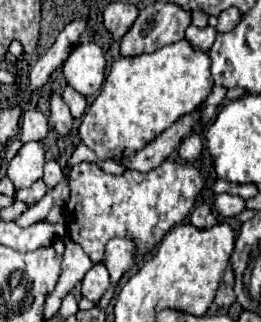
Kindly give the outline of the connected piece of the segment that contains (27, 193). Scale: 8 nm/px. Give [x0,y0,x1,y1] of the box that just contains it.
[16,180,48,206]

